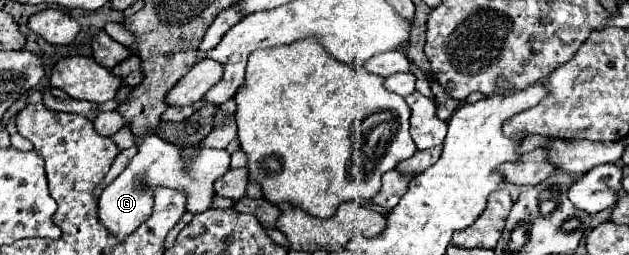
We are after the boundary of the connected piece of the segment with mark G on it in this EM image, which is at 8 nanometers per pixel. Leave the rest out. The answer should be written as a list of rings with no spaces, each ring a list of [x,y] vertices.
[[[134,136],[138,154],[128,164],[128,168],[110,184],[104,188],[98,200],[100,210],[100,222],[116,236],[126,238],[130,232],[134,232],[152,210],[152,190],[156,186],[168,186],[176,190],[184,190],[188,196],[186,210],[192,214],[200,214],[206,208],[210,208],[210,200],[214,196],[214,180],[224,176],[230,168],[230,154],[226,150],[214,150],[214,148],[202,148],[198,156],[184,166],[180,148],[158,138],[158,136]]]

